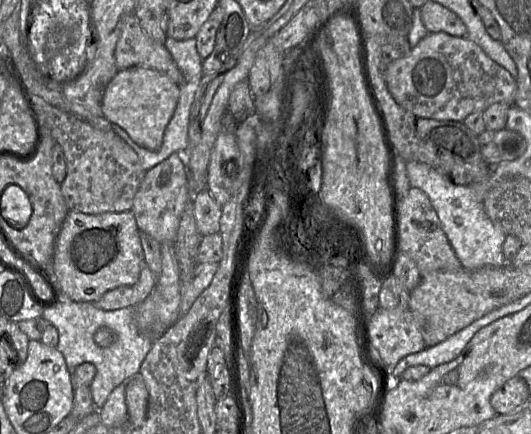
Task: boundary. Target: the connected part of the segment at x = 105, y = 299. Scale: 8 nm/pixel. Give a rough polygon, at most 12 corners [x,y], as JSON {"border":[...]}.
{"border":[[145,265],[135,284],[107,291],[91,303],[107,311],[135,307],[156,277]]}

